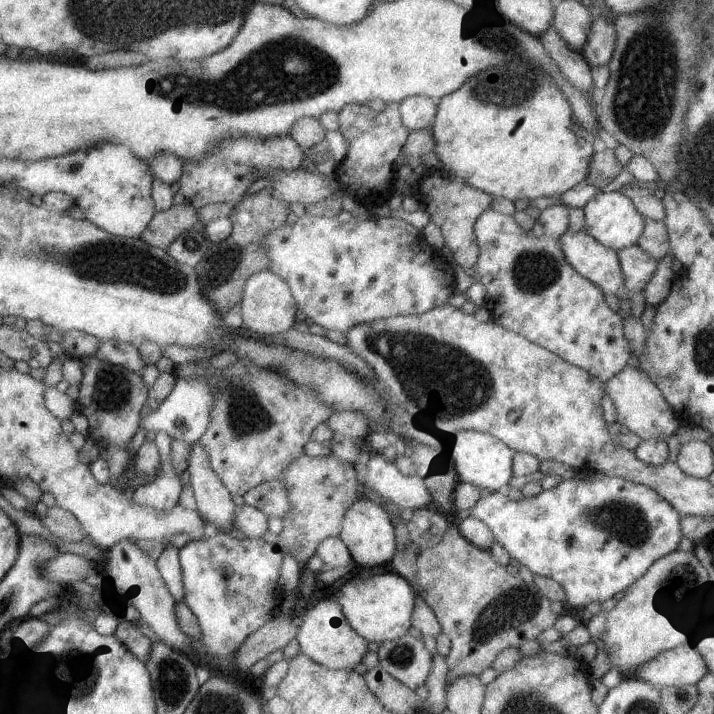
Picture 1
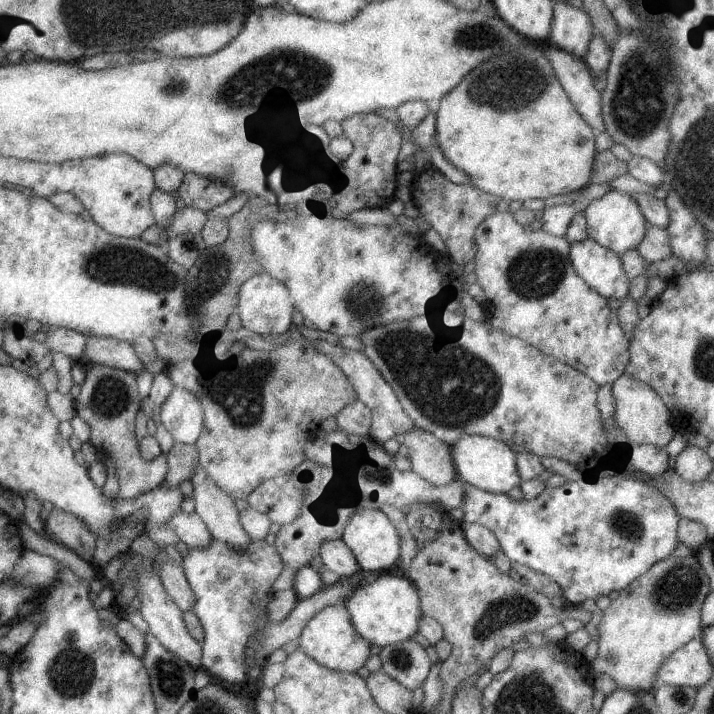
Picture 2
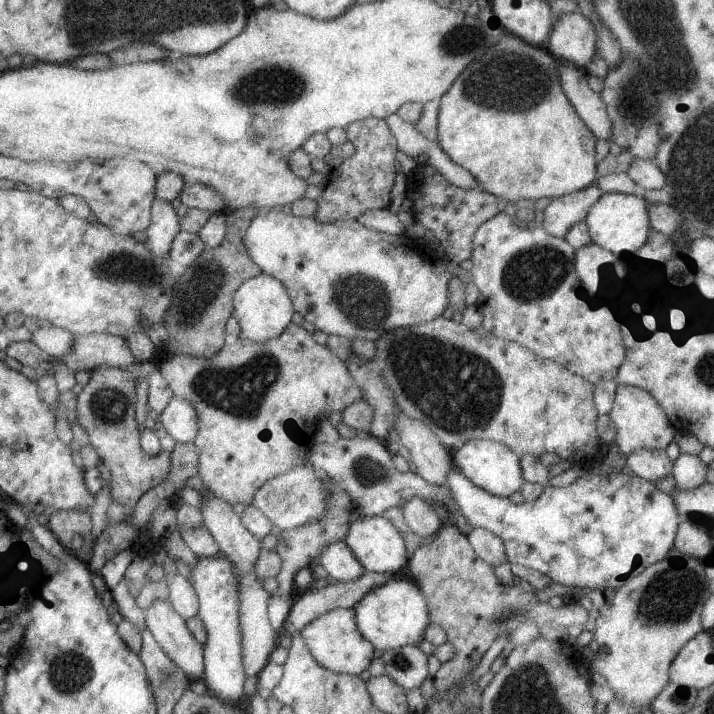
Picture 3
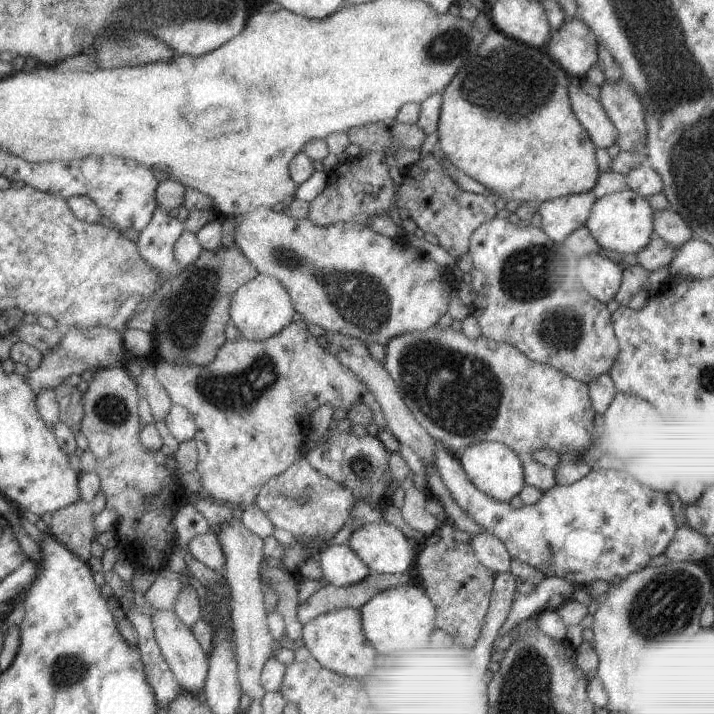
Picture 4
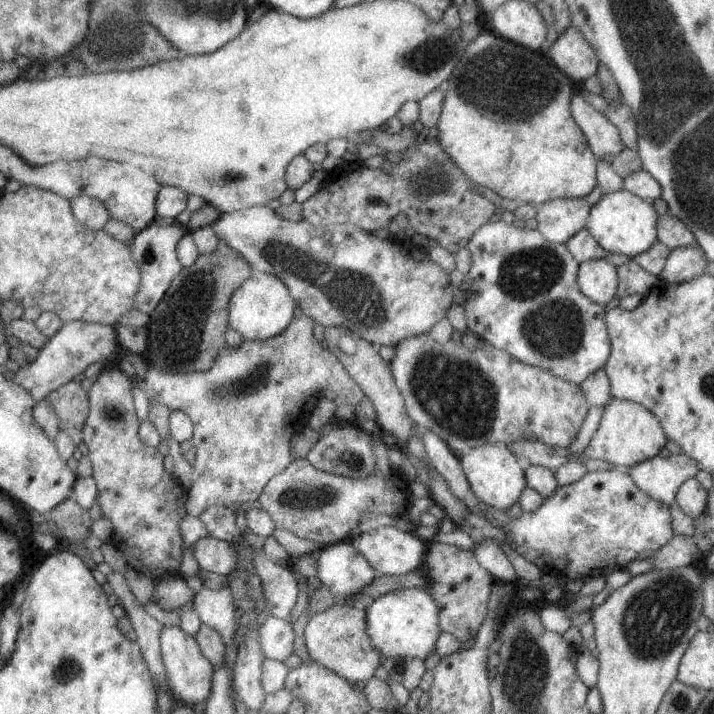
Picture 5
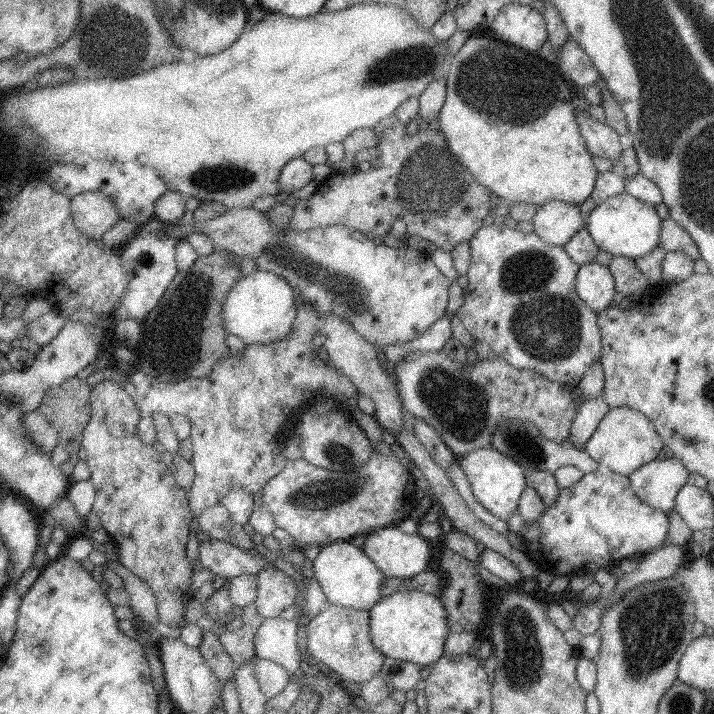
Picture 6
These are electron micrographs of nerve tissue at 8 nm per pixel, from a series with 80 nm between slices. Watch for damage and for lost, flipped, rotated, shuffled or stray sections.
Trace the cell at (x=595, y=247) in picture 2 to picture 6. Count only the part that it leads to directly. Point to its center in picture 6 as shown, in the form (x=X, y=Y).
(x=595, y=285)

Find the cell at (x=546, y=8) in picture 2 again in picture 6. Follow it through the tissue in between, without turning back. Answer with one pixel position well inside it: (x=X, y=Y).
(x=521, y=26)

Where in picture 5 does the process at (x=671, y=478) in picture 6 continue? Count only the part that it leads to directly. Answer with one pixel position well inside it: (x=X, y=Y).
(x=659, y=478)

